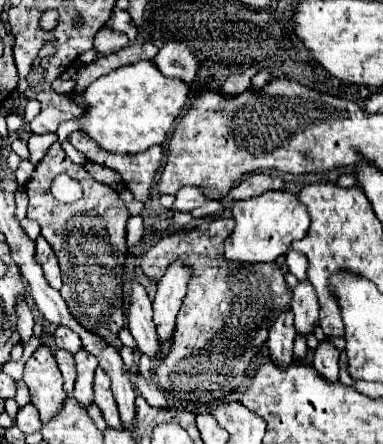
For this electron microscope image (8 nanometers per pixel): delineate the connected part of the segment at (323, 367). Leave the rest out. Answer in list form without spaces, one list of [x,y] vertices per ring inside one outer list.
[[[322,341],[314,351],[314,369],[326,381],[338,381],[338,357],[340,353],[330,345],[330,341]]]

